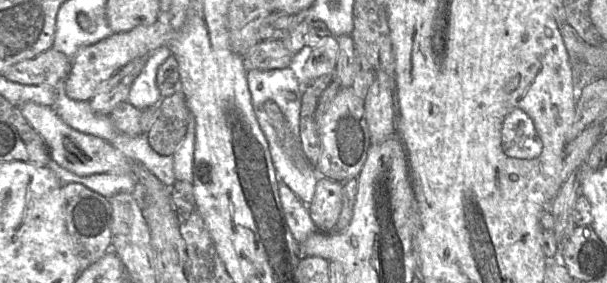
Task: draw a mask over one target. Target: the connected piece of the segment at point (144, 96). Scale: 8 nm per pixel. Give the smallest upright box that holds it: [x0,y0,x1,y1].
[126,46,170,110]

